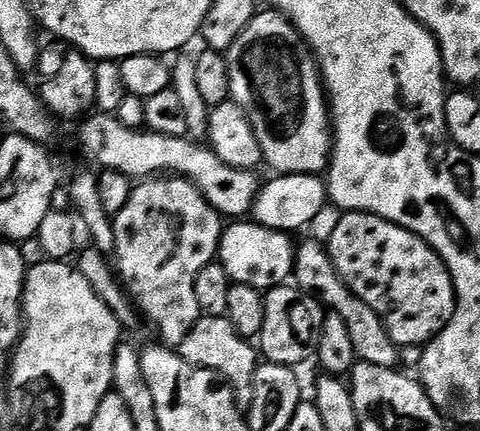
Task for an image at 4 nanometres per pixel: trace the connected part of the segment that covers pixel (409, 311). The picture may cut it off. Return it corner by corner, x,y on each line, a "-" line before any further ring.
348,212
340,217
343,218
331,229
331,238
326,238
325,241
325,248
331,254
337,275
341,275
349,291
353,291
353,295
361,299
361,303
369,303
369,307
373,307
373,311
381,315
396,345
426,346
428,341
445,331
445,327
449,327
457,304
451,272
445,267
441,255
437,255
437,251
433,251
433,247
429,247
425,239
413,235
413,231
389,219
381,219
372,213

